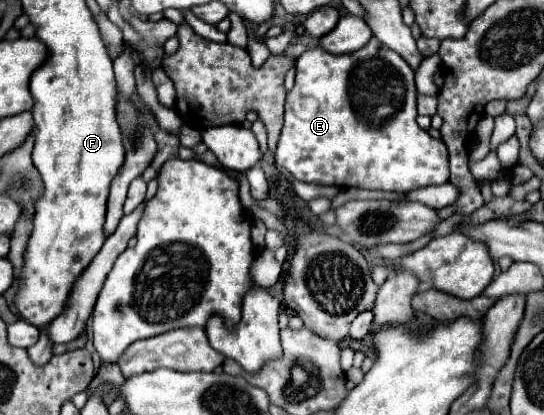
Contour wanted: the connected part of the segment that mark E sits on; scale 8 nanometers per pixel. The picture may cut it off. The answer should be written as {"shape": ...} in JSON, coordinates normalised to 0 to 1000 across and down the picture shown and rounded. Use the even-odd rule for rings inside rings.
{"shape":[[[676,99],[665,118],[654,128],[636,133],[610,133],[592,123],[588,113],[559,123],[544,142],[544,200],[537,219],[526,229],[526,282],[522,306],[507,349],[507,398],[522,402],[540,431],[559,441],[581,441],[581,446],[618,446],[618,451],[658,451],[658,455],[702,455],[702,460],[757,460],[783,446],[809,446],[820,441],[827,427],[824,412],[824,364],[820,349],[805,335],[794,335],[787,316],[772,311],[765,296],[765,210],[761,210],[761,171],[754,157],[721,118],[702,108],[699,99]]]}

